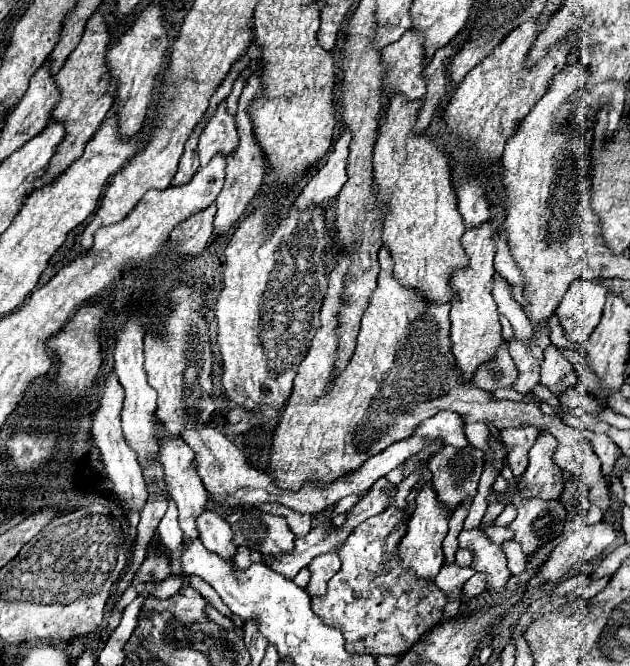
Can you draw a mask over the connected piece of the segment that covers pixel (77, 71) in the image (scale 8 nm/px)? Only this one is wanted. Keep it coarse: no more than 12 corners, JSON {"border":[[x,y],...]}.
{"border":[[100,11],[56,75],[66,137],[34,187],[76,161],[114,107]]}

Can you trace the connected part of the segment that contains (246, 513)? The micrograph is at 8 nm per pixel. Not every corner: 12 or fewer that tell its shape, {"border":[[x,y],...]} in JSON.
{"border":[[250,505],[228,511],[234,543],[266,565],[294,547],[280,515]]}

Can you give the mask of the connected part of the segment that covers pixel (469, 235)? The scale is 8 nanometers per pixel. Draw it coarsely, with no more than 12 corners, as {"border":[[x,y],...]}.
{"border":[[506,209],[462,237],[450,273],[452,353],[464,379],[502,343],[494,287]]}

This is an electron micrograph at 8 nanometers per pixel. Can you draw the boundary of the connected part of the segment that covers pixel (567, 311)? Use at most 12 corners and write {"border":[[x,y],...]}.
{"border":[[602,277],[570,283],[556,317],[570,341],[584,343],[602,317]]}

